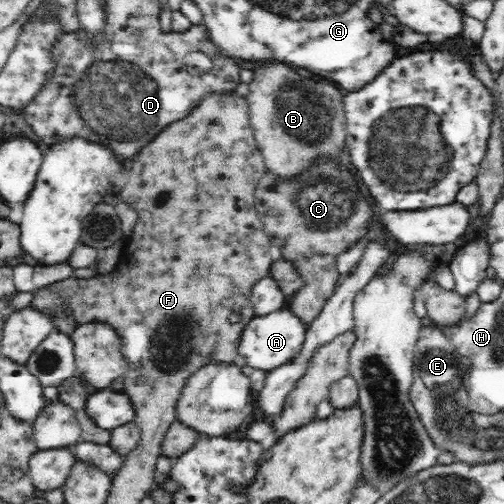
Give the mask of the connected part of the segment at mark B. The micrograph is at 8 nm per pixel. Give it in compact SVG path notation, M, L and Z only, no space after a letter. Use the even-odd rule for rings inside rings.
M263 61L252 70L252 83L245 97L249 109L249 123L253 128L255 142L266 163L266 169L279 178L297 179L307 168L322 158L328 150L332 158L344 148L344 109L330 110L322 104L324 98L330 98L328 88L332 84L304 79L292 66Z

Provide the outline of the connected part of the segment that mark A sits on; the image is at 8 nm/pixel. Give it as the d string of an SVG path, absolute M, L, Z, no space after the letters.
M281 309L264 316L255 316L242 331L237 350L238 360L242 360L246 366L265 372L292 363L304 346L306 331L306 322L291 310Z

